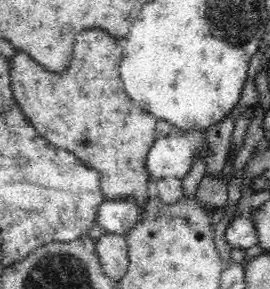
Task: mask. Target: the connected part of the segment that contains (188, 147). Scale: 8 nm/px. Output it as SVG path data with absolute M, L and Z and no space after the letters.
M174 131L156 138L146 156L146 171L150 181L175 176L182 180L190 172L194 160L205 160L208 156L208 143L203 132Z

